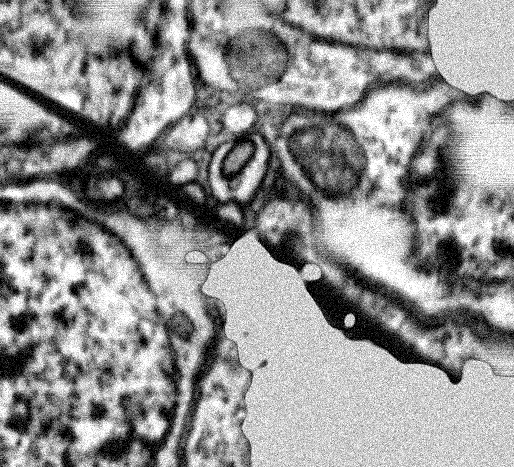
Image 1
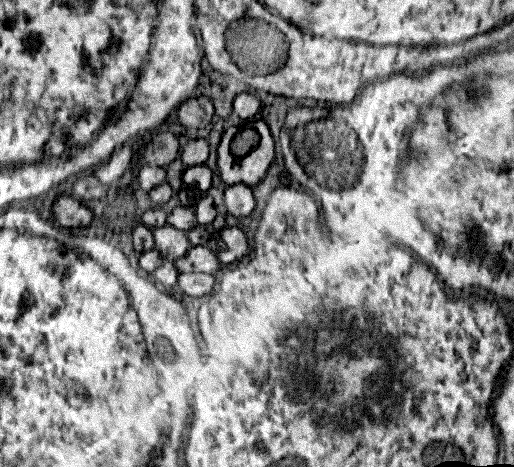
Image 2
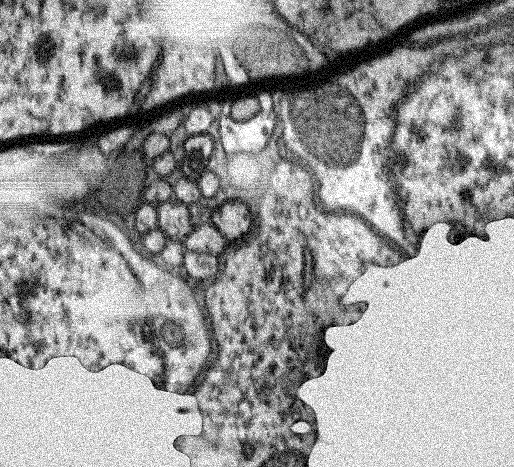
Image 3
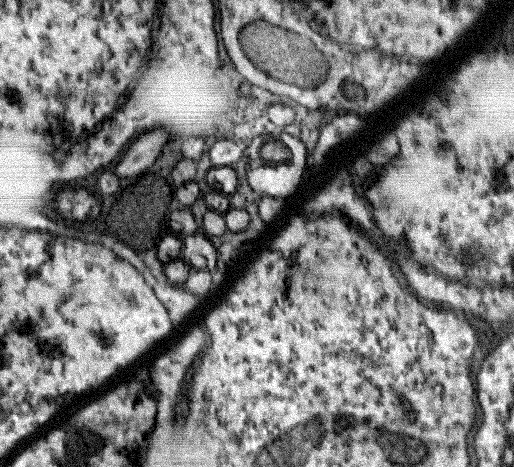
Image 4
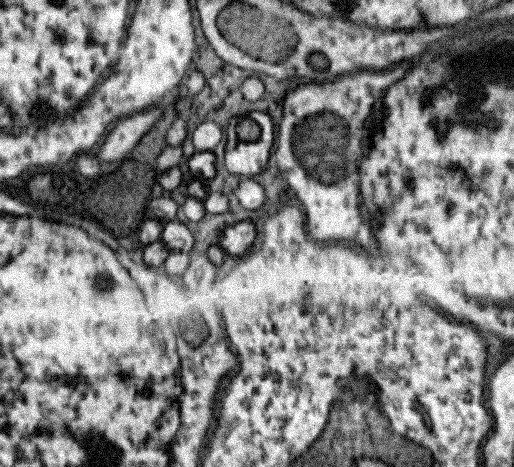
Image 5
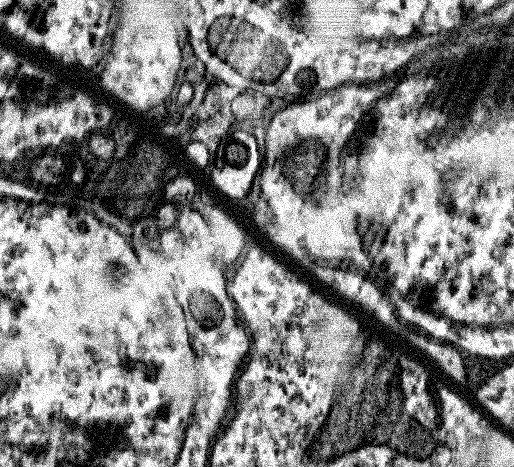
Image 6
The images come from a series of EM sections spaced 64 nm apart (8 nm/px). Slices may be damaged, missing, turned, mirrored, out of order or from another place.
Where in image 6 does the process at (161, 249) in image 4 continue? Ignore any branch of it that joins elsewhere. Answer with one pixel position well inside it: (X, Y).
(168, 216)

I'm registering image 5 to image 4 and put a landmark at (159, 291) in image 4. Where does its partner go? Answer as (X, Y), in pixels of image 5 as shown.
(134, 273)

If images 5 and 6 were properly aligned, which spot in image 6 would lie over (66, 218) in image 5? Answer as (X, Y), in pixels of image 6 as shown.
(78, 204)

